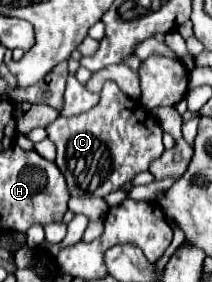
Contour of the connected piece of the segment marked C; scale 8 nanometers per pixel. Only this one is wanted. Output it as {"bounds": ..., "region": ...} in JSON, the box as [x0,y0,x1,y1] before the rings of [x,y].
{"bounds":[47,80,163,196],"region":[[[107,80],[101,90],[101,102],[77,116],[59,116],[47,126],[49,140],[57,146],[55,164],[63,172],[71,196],[99,196],[119,190],[135,174],[149,168],[153,158],[163,154],[163,128],[157,118],[141,106],[141,102],[127,98],[113,80]]]}

